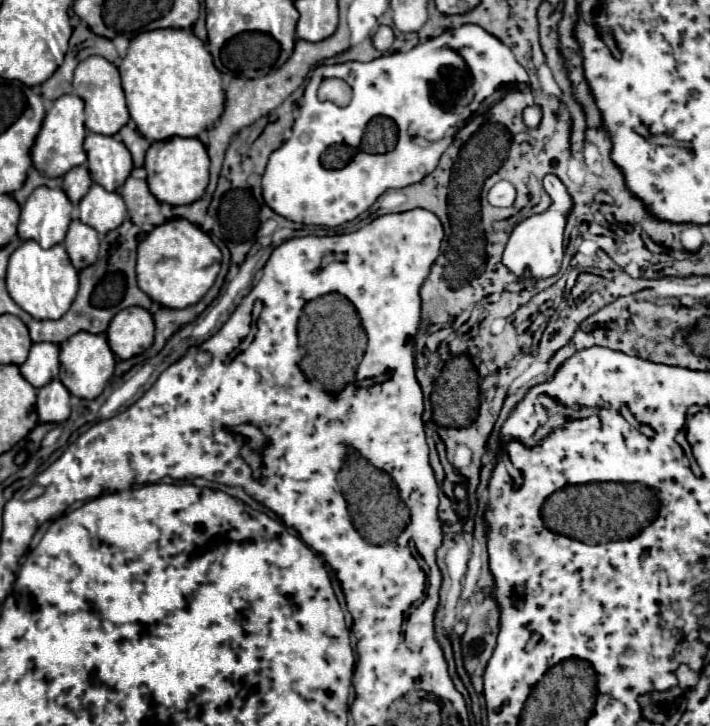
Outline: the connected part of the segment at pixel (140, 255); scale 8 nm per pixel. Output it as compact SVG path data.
M171 219L157 225L137 249L137 285L163 307L189 307L215 283L221 269L221 251L197 225L187 219Z

